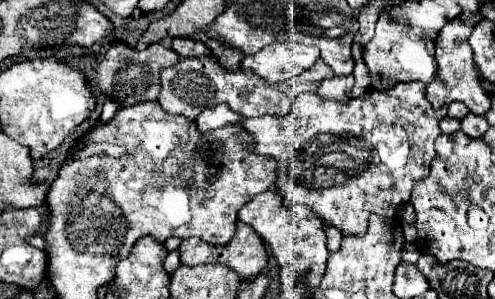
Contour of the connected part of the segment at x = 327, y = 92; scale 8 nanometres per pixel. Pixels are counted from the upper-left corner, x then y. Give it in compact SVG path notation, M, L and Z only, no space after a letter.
M348 74L348 76L332 76L332 78L324 78L316 90L318 96L324 96L324 98L332 98L332 100L338 100L338 102L348 102L346 94L350 92L350 88L354 86L354 76Z

